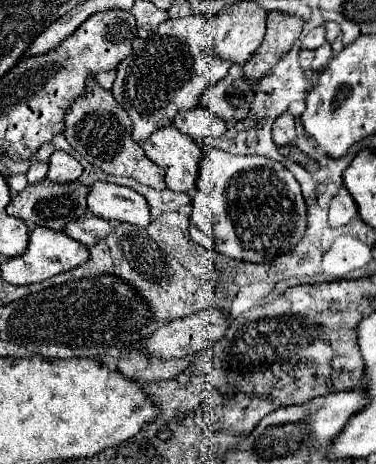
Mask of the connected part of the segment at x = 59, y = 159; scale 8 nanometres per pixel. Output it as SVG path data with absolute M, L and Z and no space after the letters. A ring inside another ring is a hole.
M54 151L48 161L48 179L54 183L72 183L82 175L82 165L64 151Z

